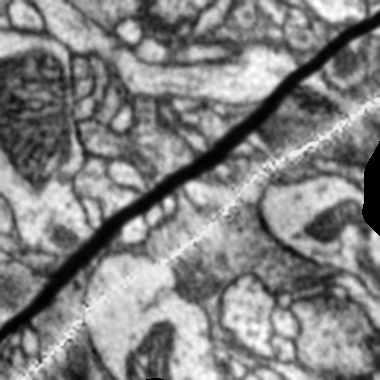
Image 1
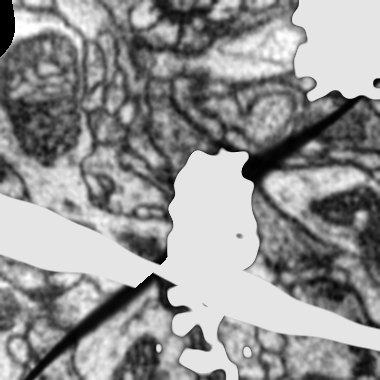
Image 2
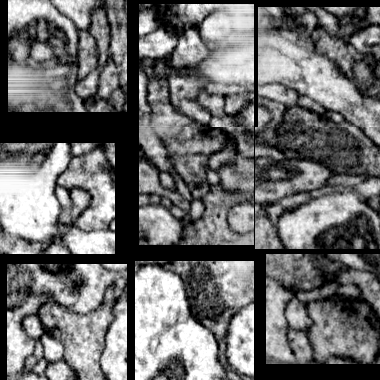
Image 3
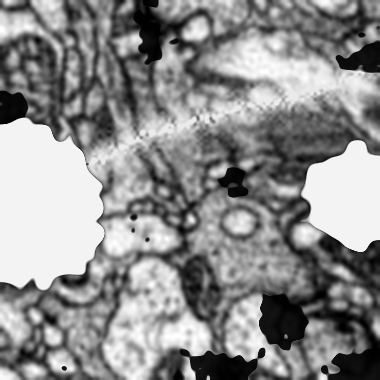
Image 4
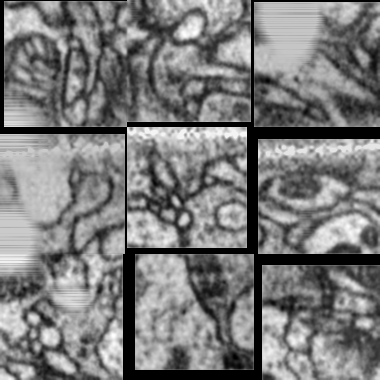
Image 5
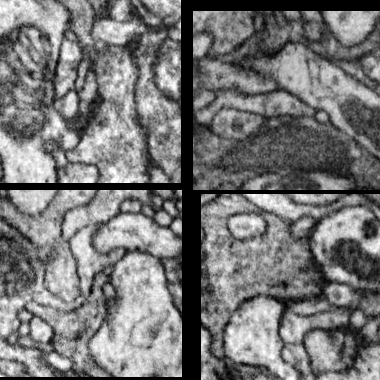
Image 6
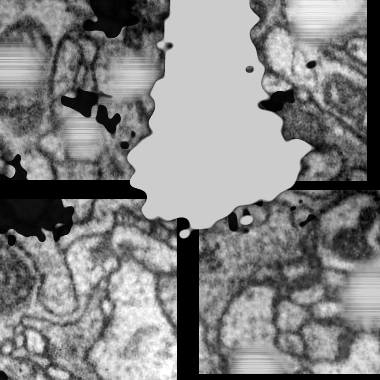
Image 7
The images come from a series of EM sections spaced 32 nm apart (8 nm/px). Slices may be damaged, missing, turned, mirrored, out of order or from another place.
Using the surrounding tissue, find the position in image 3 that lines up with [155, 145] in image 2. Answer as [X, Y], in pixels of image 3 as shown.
[152, 128]

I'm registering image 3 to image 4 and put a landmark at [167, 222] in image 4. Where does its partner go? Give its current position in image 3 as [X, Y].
[173, 215]

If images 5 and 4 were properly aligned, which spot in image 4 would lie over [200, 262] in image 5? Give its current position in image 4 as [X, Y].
[192, 271]

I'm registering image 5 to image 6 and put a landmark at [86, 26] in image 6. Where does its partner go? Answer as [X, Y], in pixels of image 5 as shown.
[94, 36]

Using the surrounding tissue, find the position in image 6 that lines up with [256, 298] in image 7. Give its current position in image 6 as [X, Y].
[258, 309]

